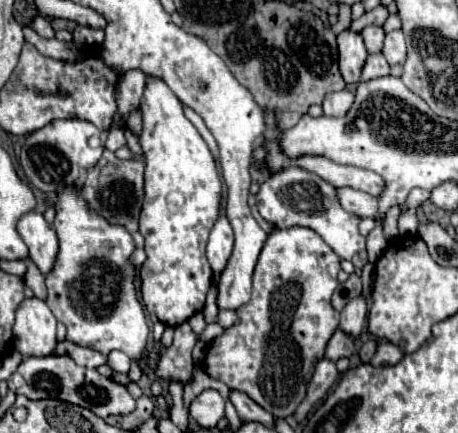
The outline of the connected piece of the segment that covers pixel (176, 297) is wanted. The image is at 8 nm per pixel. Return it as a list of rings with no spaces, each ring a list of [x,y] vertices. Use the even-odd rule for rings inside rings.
[[[147,77],[145,93],[141,99],[143,113],[143,133],[141,147],[147,159],[145,165],[145,195],[139,211],[139,231],[145,237],[145,253],[147,261],[139,269],[141,279],[141,299],[149,313],[155,313],[157,319],[169,327],[177,327],[185,323],[191,315],[199,313],[205,305],[207,289],[211,287],[211,267],[205,257],[205,245],[213,223],[219,217],[221,205],[221,179],[217,173],[215,159],[191,125],[191,121],[183,115],[183,105],[175,97],[175,93],[157,77]]]

